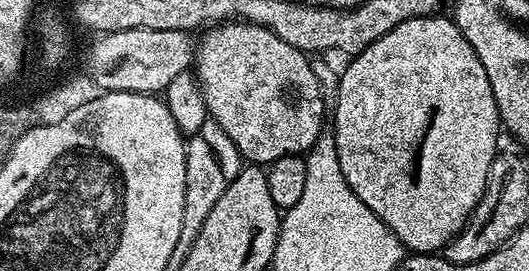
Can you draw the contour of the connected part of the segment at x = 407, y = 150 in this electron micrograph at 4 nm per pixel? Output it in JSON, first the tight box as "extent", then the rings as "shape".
{"extent":[331,16,503,254],"shape":[[[448,16],[420,17],[407,19],[407,23],[399,23],[395,31],[387,31],[383,39],[375,39],[362,53],[356,54],[346,69],[340,70],[339,91],[331,109],[331,132],[335,139],[335,151],[339,151],[339,167],[343,167],[343,179],[351,183],[351,191],[391,227],[391,231],[413,253],[436,254],[465,228],[469,216],[483,199],[487,187],[487,175],[491,171],[491,163],[497,157],[499,146],[497,136],[502,136],[503,126],[499,107],[495,107],[495,95],[491,95],[491,79],[487,79],[487,70],[479,63],[479,55],[475,55],[475,47],[463,39],[463,31]]]}

